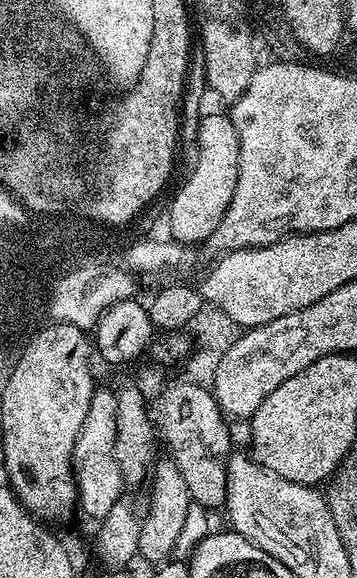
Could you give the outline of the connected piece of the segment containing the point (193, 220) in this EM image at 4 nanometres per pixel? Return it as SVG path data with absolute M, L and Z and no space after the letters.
M219 112L205 114L200 120L194 126L194 132L200 135L200 165L196 168L196 175L183 179L184 182L168 210L171 239L183 246L191 246L194 242L207 243L211 239L214 228L218 228L222 216L226 216L230 208L234 184L238 180L240 149L231 117L227 113Z

